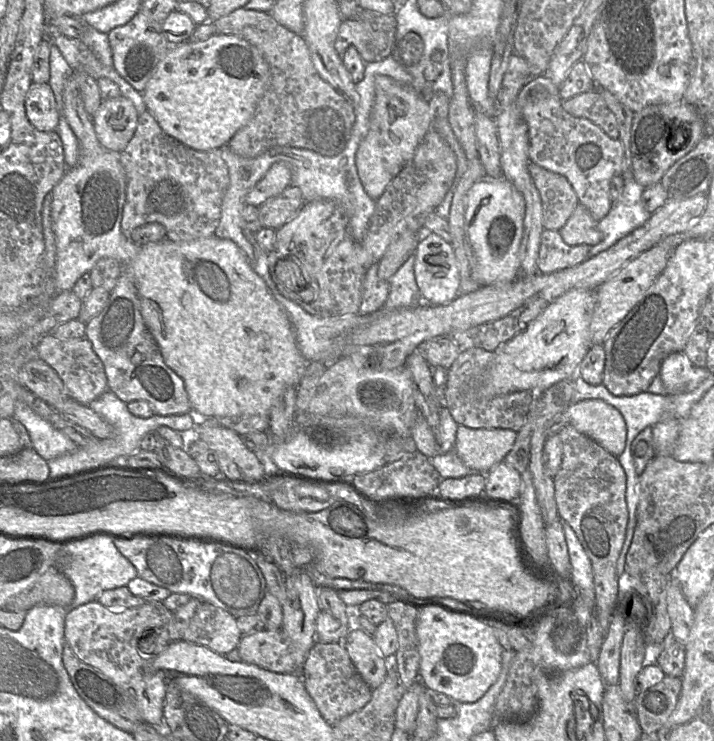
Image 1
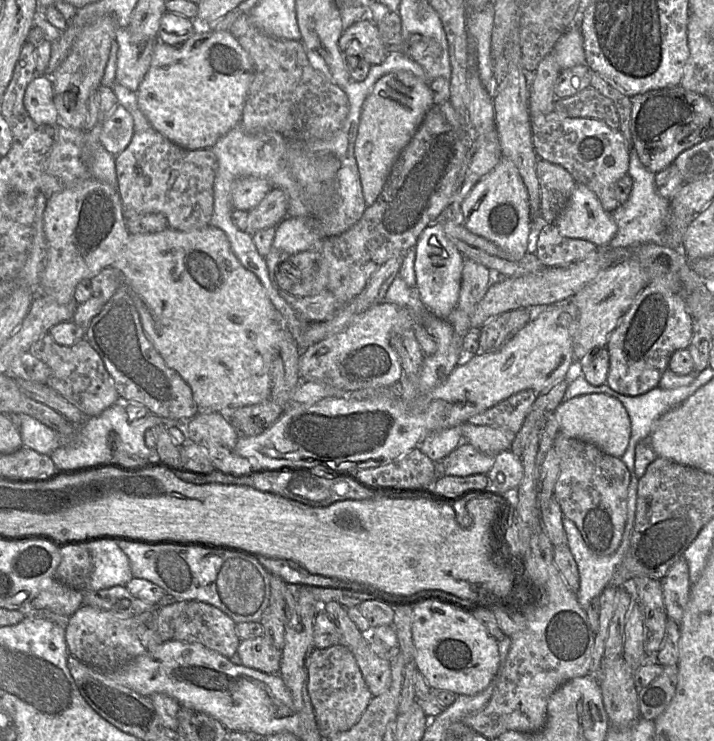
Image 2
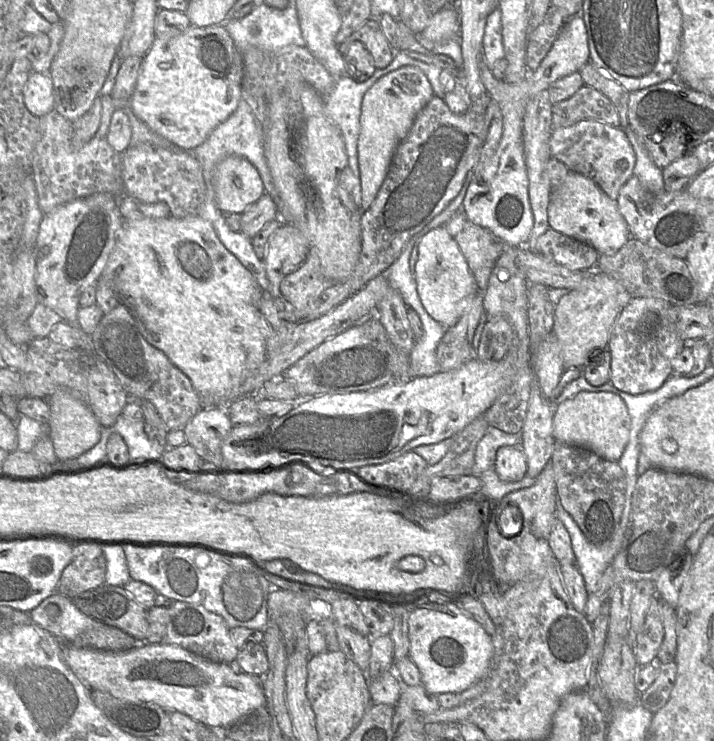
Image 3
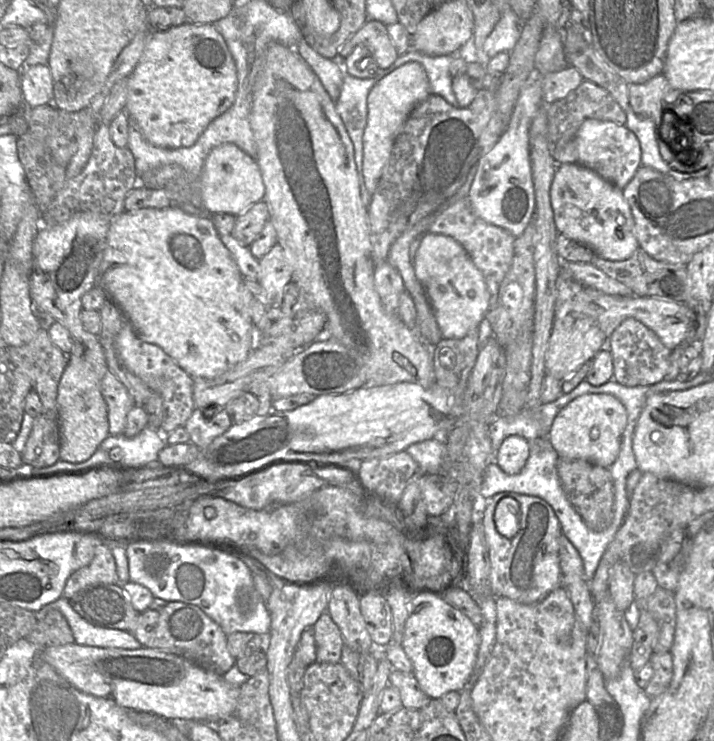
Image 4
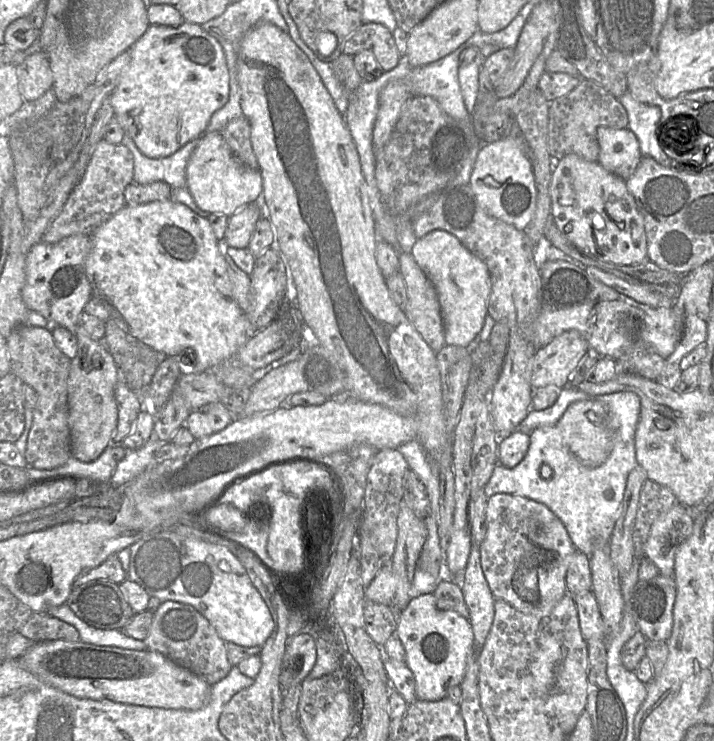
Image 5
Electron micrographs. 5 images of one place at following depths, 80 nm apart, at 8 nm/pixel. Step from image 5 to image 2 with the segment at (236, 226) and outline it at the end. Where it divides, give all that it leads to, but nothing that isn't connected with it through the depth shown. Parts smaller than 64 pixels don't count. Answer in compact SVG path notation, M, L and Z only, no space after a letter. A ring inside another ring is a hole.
M272 188L263 200L248 212L246 232L255 232L269 227L276 227L286 216L288 197L280 188Z

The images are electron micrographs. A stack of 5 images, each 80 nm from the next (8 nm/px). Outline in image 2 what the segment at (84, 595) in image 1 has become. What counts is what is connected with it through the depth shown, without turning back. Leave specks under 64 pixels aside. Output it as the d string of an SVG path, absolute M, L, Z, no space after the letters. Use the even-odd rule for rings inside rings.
M98 541L90 544L89 547L93 570L88 587L84 591L125 586L133 578L129 559L120 549L118 543Z

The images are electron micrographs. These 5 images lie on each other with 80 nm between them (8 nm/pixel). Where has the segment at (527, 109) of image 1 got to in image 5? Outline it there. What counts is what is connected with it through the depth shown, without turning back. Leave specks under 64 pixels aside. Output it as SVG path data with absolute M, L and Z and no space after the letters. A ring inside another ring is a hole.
M599 127L597 162L609 172L628 180L636 171L642 154L638 139L629 128Z

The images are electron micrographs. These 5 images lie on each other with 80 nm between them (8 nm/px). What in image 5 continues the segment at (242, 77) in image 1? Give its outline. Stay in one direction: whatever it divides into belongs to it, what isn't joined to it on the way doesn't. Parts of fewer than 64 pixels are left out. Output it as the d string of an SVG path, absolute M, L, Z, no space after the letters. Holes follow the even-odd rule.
M149 25L129 49L131 60L109 95L114 117L148 158L172 155L206 131L212 115L229 99L229 71L219 42L200 25Z

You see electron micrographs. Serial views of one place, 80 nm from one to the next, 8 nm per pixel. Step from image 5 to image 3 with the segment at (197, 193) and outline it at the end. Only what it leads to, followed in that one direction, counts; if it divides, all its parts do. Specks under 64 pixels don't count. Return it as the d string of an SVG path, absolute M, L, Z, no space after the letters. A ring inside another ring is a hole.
M228 156L218 163L213 186L222 213L241 215L265 193L256 168L239 156Z

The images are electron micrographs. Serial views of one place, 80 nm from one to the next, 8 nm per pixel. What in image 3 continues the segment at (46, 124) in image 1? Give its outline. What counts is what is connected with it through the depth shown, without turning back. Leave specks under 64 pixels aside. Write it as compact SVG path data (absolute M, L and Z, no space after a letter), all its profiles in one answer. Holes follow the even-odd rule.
M32 72L24 86L24 103L35 117L54 110L53 83L48 73Z

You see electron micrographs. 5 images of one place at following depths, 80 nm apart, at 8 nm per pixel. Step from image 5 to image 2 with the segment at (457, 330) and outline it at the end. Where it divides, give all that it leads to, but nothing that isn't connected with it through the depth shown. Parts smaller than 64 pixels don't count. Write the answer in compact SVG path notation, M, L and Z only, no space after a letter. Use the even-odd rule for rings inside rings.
M433 222L426 227L414 247L414 271L419 298L431 315L447 319L459 299L465 257L446 237L442 222Z

